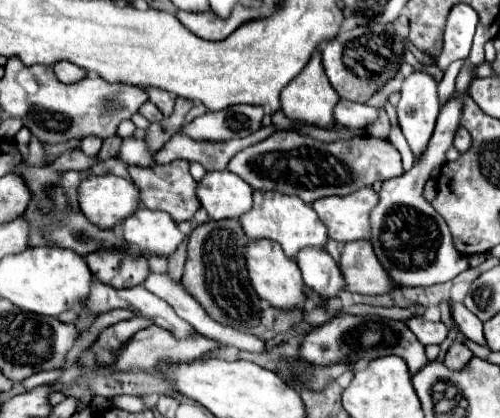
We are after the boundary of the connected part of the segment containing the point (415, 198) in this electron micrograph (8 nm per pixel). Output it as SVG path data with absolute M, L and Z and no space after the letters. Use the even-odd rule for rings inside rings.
M447 101L439 111L435 131L427 149L423 151L423 157L415 159L411 171L381 185L379 201L371 211L371 245L395 287L429 287L451 281L459 273L469 269L469 259L455 249L445 219L433 209L429 201L423 199L423 187L431 171L445 163L445 151L453 143L455 129L459 127L459 117L461 101Z

